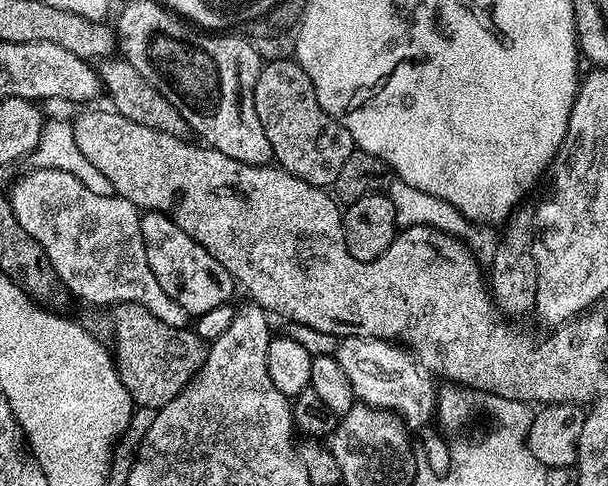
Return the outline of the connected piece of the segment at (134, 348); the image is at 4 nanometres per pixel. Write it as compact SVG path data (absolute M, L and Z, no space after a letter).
M118 302L112 307L112 342L111 353L115 359L117 375L121 377L121 383L127 388L134 403L147 410L158 411L171 400L175 400L175 396L179 396L179 392L183 392L185 387L196 378L198 370L201 370L205 363L207 343L197 337L196 329L163 324L163 320L159 320L159 316L151 316L151 312L147 312L147 308L134 302Z

